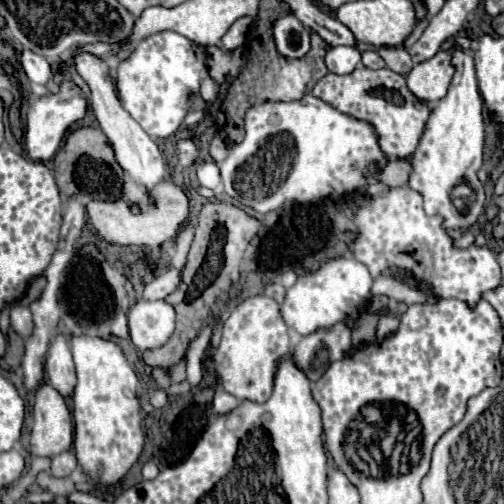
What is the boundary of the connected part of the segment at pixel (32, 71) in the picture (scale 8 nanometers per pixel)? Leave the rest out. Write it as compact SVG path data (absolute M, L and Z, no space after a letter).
M30 50L20 52L20 66L26 72L28 80L34 84L48 84L48 78L52 76L48 70L48 60L40 58L38 54L32 54Z

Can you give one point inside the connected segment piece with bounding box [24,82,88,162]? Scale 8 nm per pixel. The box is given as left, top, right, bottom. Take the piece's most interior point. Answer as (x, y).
(49, 117)

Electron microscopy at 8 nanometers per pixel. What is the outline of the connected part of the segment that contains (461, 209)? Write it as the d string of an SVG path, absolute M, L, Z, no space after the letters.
M454 50L452 66L456 68L456 72L450 82L448 94L430 108L430 118L424 126L418 148L410 158L414 170L412 178L408 180L408 186L422 194L426 214L440 214L448 230L472 226L482 214L486 198L484 186L478 180L484 150L484 118L474 60L468 52Z

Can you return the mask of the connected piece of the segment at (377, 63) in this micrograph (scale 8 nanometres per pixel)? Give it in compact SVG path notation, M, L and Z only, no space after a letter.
M372 50L362 52L362 64L368 66L368 68L384 68L386 66L386 62L382 60L382 56L378 52L372 52Z

